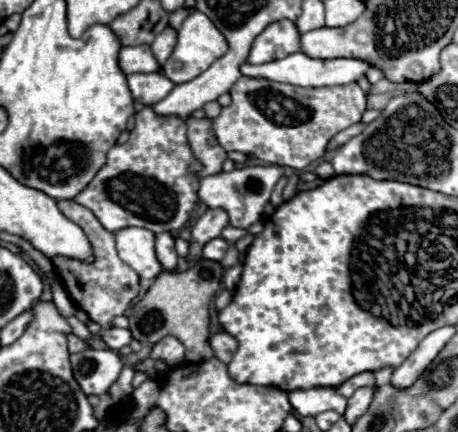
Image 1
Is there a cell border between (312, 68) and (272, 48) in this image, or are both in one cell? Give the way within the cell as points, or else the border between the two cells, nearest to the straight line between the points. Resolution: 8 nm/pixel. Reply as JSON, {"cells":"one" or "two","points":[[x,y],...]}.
{"cells":"two","points":[[247,62],[251,64],[269,63],[270,61],[283,59],[284,57],[287,57],[292,53],[297,53],[301,50]]}

